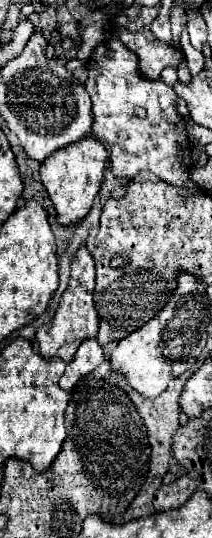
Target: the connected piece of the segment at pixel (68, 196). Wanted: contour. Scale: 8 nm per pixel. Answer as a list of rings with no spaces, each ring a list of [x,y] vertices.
[[[87,136],[87,140],[79,140],[79,144],[73,144],[71,148],[59,148],[55,156],[47,158],[47,164],[41,164],[41,182],[49,192],[49,198],[57,210],[57,220],[61,224],[75,224],[87,216],[93,206],[93,198],[101,188],[107,158],[109,154],[103,142]]]

